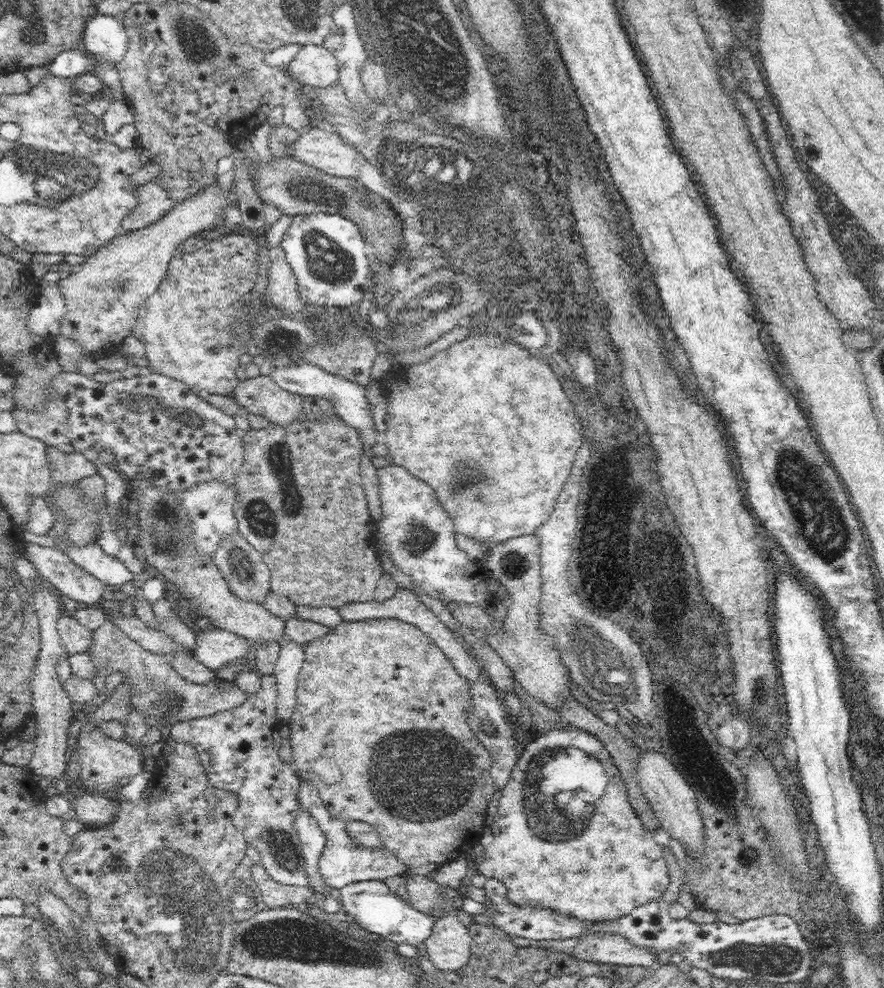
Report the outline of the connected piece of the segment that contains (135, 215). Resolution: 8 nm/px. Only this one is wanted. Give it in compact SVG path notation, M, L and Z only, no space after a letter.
M152 180L139 186L138 204L121 225L121 233L134 232L161 220L173 207L174 201L168 191Z

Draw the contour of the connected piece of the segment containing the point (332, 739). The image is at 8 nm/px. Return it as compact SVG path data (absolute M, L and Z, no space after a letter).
M396 618L342 621L326 636L306 643L303 650L305 659L297 678L297 704L293 716L288 720L290 730L288 740L291 744L293 763L301 778L319 792L323 805L333 817L346 822L364 821L371 824L380 835L383 846L407 866L405 876L416 874L428 877L442 865L451 863L460 856L466 856L480 841L486 826L488 802L497 791L492 775L490 775L490 753L476 739L468 725L468 717L472 714L470 713L472 710L470 683L456 672L445 653L430 638L426 637L415 625Z

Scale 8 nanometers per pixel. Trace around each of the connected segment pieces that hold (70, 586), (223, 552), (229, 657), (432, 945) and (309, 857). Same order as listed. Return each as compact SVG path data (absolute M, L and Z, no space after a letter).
M27 540L24 557L34 564L34 569L38 571L38 575L48 581L49 585L52 586L60 596L64 595L68 597L69 605L98 606L103 605L105 602L105 592L107 588L110 587L104 582L101 582L101 580L98 580L98 578L95 578L92 574L89 574L84 568L78 567L75 562L69 558L68 553L63 553L54 548L43 547Z
M239 532L224 535L215 550L213 560L221 569L235 596L248 602L258 602L264 605L268 592L271 590L272 578L267 564L259 552Z
M209 628L195 636L196 653L204 665L217 671L238 658L246 658L252 642L226 630Z
M456 913L440 917L424 940L429 959L438 970L460 970L471 956L473 938Z
M298 808L294 827L300 839L302 857L305 863L307 879L310 882L316 895L322 896L330 892L331 888L326 886L326 881L320 875L318 864L322 857L324 846L326 846L326 837L324 831L318 826L317 820L311 816L311 812Z

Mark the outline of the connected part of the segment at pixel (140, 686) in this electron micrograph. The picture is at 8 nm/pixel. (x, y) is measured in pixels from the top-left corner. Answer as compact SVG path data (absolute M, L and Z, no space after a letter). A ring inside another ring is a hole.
M108 618L102 626L95 629L90 657L96 663L96 676L103 671L103 666L108 665L112 685L120 681L132 683L131 710L138 710L146 719L146 726L160 730L160 736L167 739L171 728L176 722L214 716L220 712L242 706L246 703L248 695L233 681L215 678L203 685L196 685L180 677L169 658L164 655L148 652L137 644ZM117 673L123 674L120 680Z

